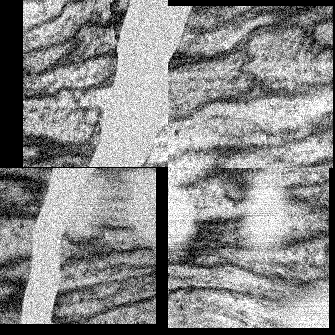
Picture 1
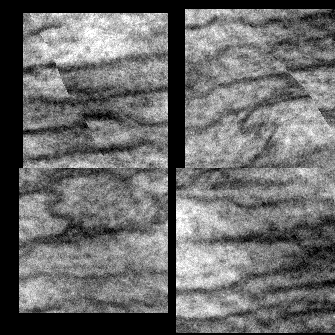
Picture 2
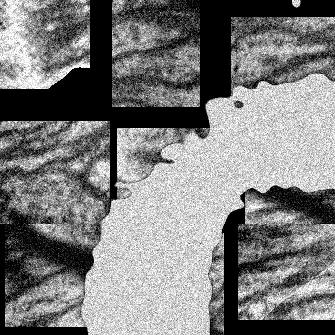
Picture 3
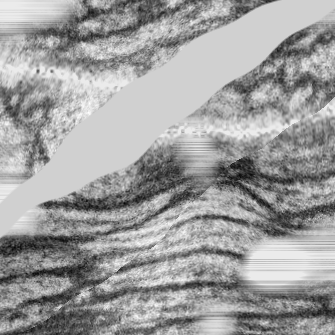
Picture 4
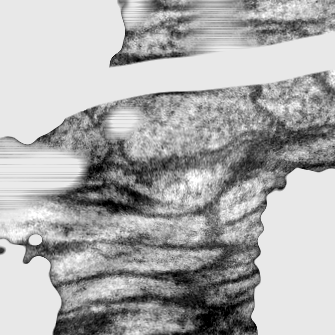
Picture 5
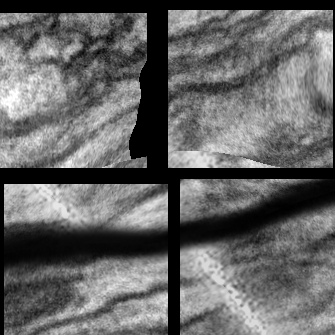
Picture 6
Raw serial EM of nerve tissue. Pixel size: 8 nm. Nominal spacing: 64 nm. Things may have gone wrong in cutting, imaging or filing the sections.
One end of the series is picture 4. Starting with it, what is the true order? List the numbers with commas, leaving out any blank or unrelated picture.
4, 6, 5, 2, 1, 3

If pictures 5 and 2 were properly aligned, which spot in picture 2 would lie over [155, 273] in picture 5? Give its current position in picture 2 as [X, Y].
[284, 272]

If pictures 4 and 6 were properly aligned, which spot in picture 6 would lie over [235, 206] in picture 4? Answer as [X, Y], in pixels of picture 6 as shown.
[224, 199]

